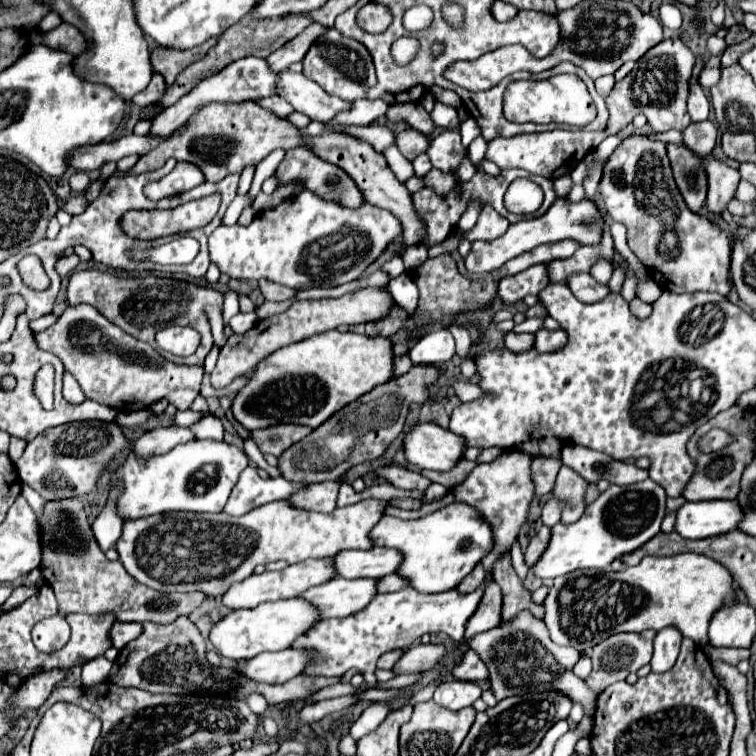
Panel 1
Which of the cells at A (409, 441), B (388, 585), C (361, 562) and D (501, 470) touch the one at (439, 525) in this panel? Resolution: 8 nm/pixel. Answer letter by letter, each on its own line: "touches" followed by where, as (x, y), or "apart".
A: apart
B: touches (403, 578)
C: touches (395, 550)
D: touches (447, 505)

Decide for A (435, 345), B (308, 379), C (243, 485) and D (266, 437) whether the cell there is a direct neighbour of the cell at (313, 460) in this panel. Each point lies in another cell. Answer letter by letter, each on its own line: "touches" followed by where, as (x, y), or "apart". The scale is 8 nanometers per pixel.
A: touches (424, 364)
B: touches (352, 401)
C: touches (291, 481)
D: touches (294, 443)

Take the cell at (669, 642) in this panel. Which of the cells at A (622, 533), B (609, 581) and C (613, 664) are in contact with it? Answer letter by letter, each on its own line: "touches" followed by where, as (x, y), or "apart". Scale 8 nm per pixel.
A: apart
B: touches (675, 630)
C: touches (652, 647)

